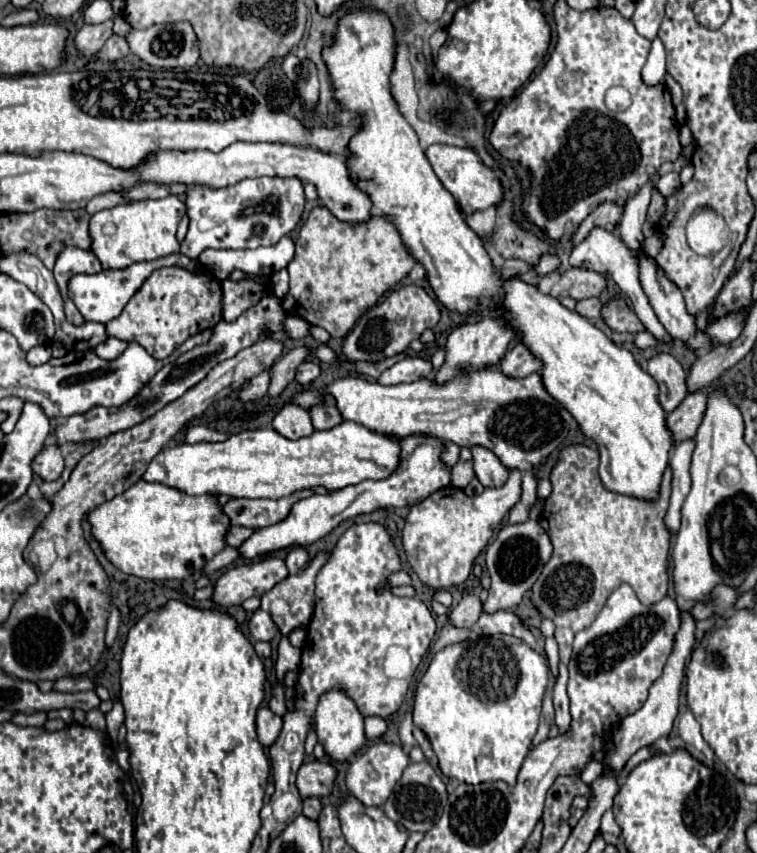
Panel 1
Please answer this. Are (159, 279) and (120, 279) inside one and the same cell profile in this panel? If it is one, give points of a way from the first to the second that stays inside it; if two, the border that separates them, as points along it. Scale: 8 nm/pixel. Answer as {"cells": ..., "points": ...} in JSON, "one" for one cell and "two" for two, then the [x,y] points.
{"cells":"two","points":[[125,307],[154,270],[170,266],[181,266],[185,269]]}

